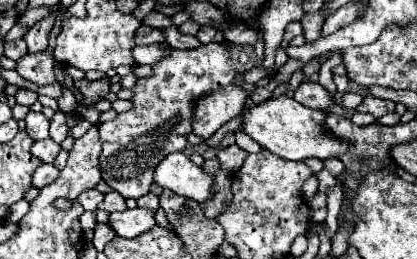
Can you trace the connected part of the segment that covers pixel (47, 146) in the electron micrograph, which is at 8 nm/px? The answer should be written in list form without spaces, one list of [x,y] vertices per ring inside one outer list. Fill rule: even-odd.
[[[46,138],[46,140],[40,140],[40,142],[34,142],[32,144],[32,150],[30,150],[40,162],[46,162],[46,164],[52,164],[54,162],[54,158],[58,156],[58,152],[60,152],[60,146],[54,142],[54,140],[50,140],[50,138]]]

